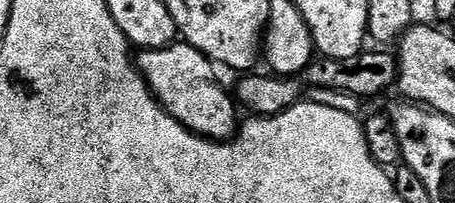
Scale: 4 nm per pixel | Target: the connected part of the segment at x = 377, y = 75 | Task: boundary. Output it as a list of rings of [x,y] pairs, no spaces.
[[[361,52],[356,58],[350,60],[334,60],[333,58],[326,58],[323,56],[317,57],[312,63],[307,66],[302,75],[302,81],[305,86],[300,83],[301,79],[296,76],[267,76],[263,78],[262,75],[253,73],[251,76],[244,76],[240,83],[234,89],[234,98],[241,107],[244,106],[249,110],[249,115],[259,116],[262,118],[273,118],[276,114],[286,112],[290,107],[295,106],[297,102],[301,101],[302,95],[305,93],[306,87],[316,87],[318,89],[334,89],[340,93],[352,94],[354,97],[361,100],[367,98],[376,98],[383,90],[388,90],[397,85],[398,82],[398,58],[395,53],[392,54],[368,54],[369,52]]]

